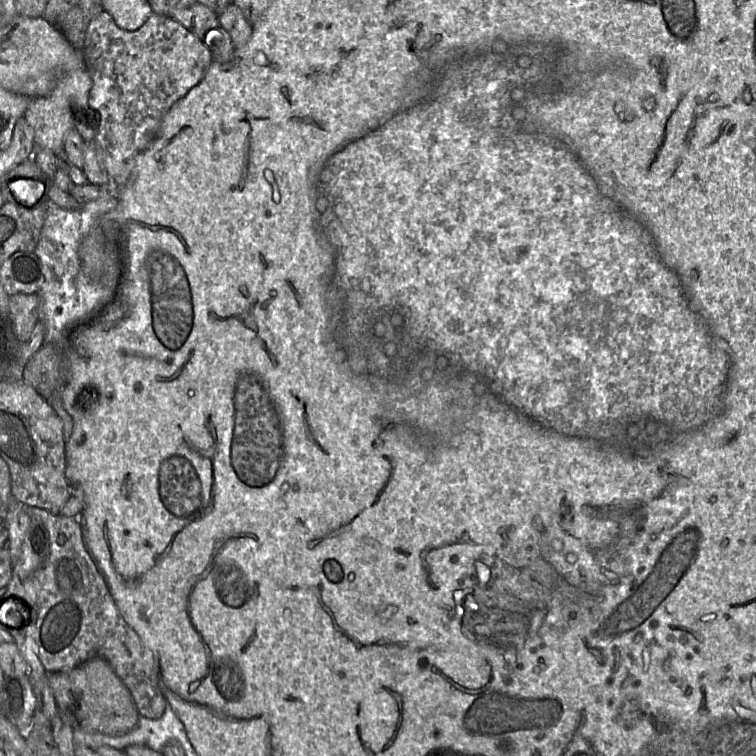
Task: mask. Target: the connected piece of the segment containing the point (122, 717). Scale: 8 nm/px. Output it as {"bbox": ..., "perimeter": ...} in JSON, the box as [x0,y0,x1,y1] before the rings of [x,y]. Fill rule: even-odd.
{"bbox":[47,658,140,735],"perimeter":[[[91,658],[71,670],[47,673],[47,681],[56,700],[58,715],[73,729],[117,735],[131,730],[138,722],[140,715],[129,689],[103,658]]]}

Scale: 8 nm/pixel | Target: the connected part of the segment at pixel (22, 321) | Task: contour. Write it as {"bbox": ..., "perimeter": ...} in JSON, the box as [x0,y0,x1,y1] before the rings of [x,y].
{"bbox":[9,294,39,342],"perimeter":[[[14,294],[9,301],[10,315],[15,333],[21,342],[26,342],[39,318],[39,297],[37,294]]]}

